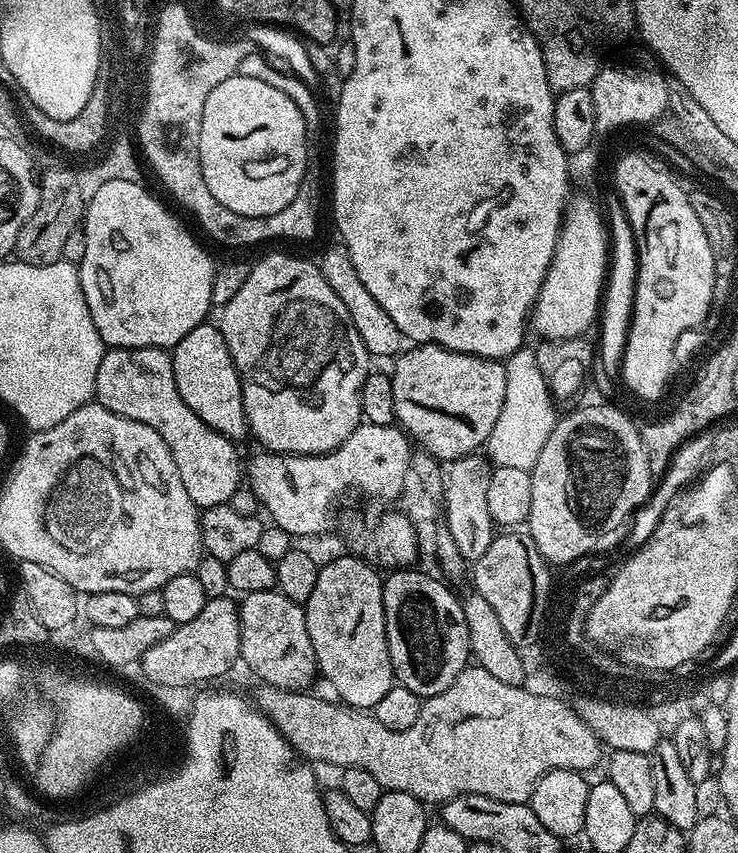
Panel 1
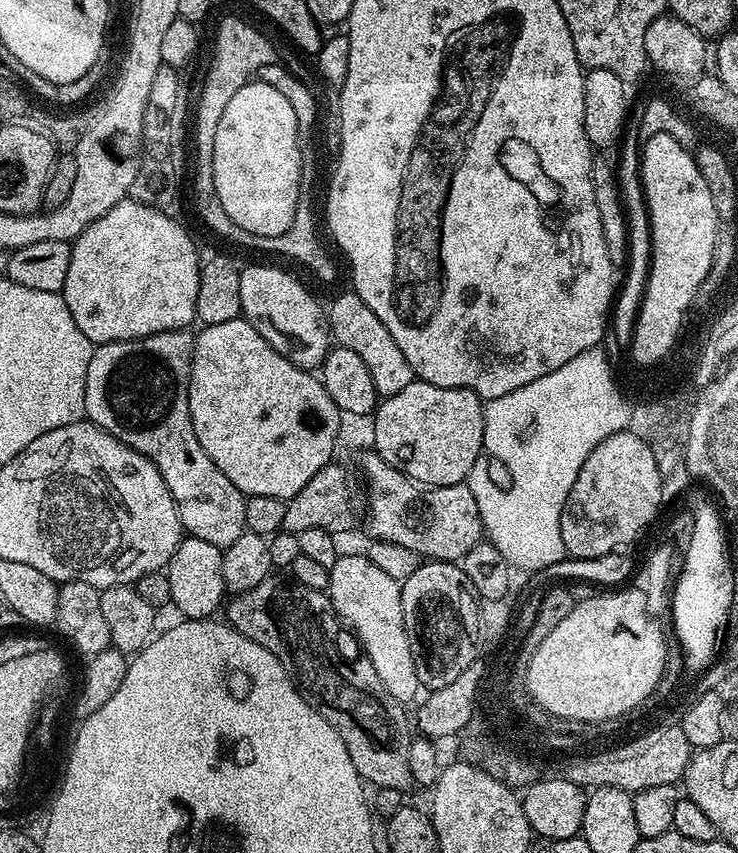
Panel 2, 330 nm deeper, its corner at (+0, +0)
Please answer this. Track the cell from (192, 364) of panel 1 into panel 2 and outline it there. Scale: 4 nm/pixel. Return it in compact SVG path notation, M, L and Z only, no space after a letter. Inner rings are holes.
M237 318L230 322L210 324L199 330L201 332L195 333L192 345L188 401L190 402L190 418L194 422L194 434L198 434L198 442L202 442L202 450L206 450L206 454L210 454L210 462L214 462L214 466L218 466L218 470L222 470L222 474L226 474L226 478L230 478L230 482L234 482L234 486L238 486L238 490L244 493L245 497L269 496L285 502L291 500L294 494L298 494L302 490L302 486L306 486L306 482L310 482L310 478L314 478L314 474L318 474L318 470L333 463L335 456L332 455L337 455L336 439L341 413L338 406L334 406L334 398L330 398L330 394L326 394L326 386L320 381L319 375L313 374L307 368L299 368L297 364L290 362L287 356L274 350L274 346L270 346L270 342L266 342L266 338L262 338L262 334L258 334L258 330L254 330L254 326L249 320Z

